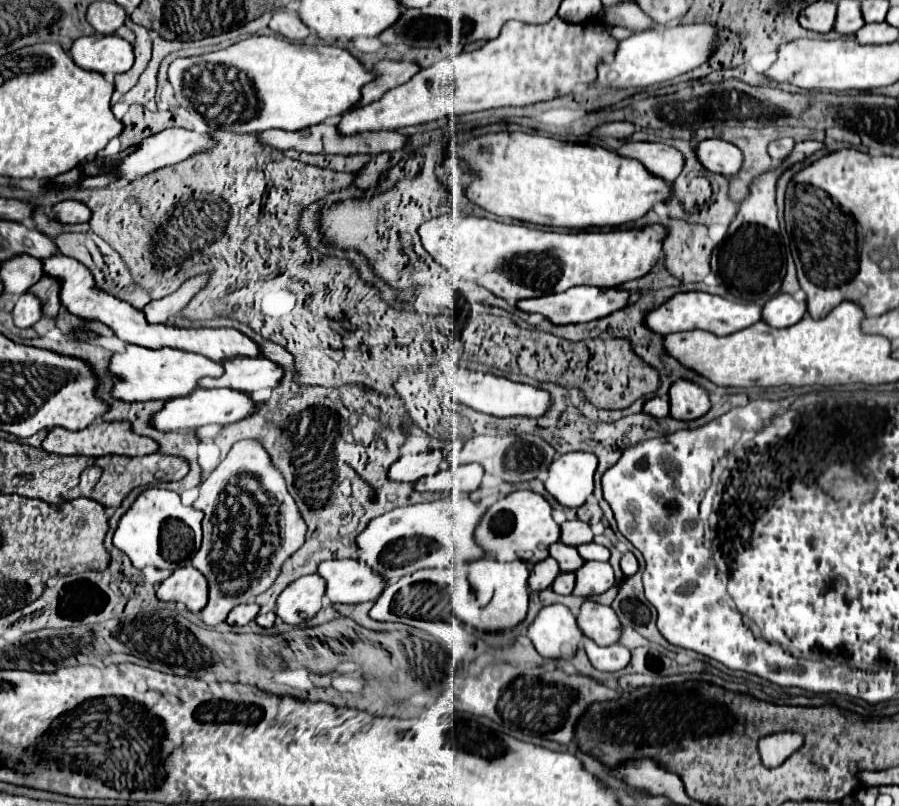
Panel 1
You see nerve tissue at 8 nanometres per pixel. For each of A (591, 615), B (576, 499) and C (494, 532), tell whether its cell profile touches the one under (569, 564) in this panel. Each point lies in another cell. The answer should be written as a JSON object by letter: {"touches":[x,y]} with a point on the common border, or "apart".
{"A":"apart","B":"apart","C":{"touches":[550,545]}}

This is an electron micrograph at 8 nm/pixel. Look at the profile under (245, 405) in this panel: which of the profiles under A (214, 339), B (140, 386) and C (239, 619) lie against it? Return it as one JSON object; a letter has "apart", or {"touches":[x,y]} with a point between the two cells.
{"A":"apart","B":{"touches":[183,396]},"C":"apart"}

